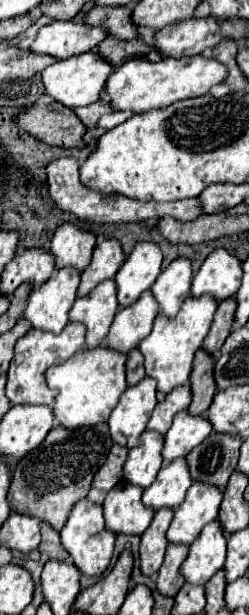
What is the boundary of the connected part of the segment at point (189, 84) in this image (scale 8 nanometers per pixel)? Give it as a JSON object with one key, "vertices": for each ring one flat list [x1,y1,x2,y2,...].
{"vertices":[[191,56,191,58,163,58,159,62,147,62,141,58,133,58,123,66,115,68,107,78,105,94,109,94,107,104,119,112,145,114,153,108,167,108,173,102,185,98,197,98,205,94,211,86,219,84,227,76,227,70,211,58]]}

